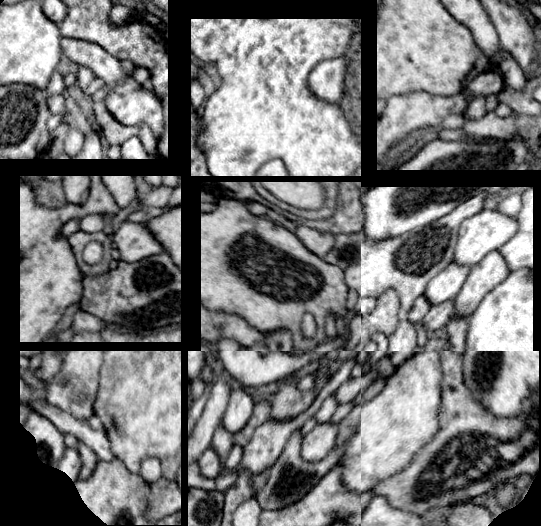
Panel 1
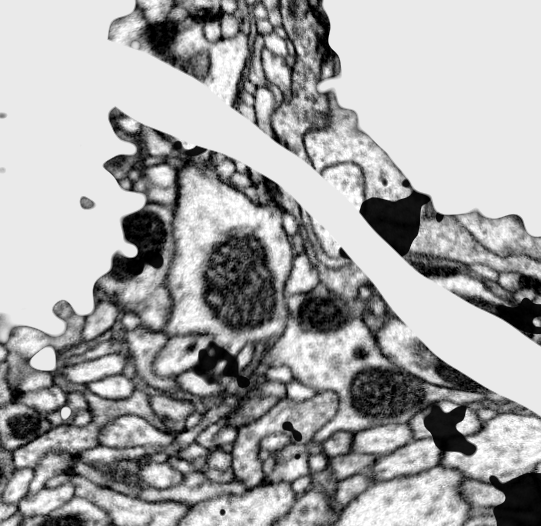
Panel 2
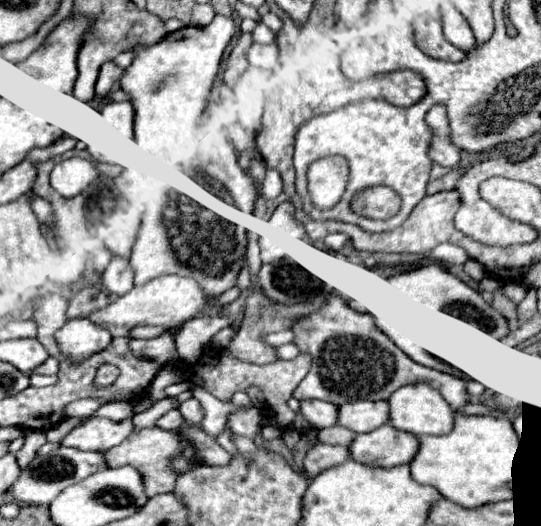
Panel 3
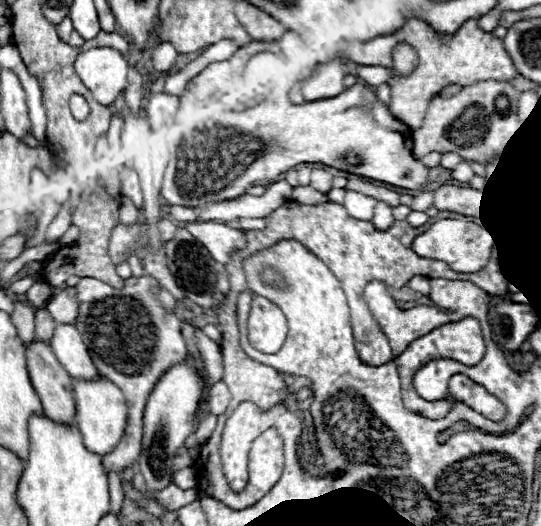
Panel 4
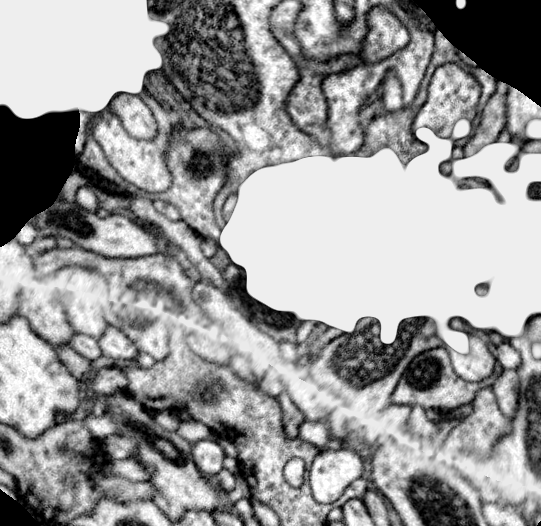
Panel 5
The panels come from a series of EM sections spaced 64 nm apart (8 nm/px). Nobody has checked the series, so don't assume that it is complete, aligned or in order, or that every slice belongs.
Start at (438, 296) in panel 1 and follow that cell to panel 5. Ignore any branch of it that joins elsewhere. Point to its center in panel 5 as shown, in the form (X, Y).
(81, 313)

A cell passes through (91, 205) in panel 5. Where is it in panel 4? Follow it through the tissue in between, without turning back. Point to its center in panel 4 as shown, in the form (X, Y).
(186, 479)

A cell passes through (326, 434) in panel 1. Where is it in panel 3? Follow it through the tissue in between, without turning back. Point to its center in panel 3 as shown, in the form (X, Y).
(94, 434)

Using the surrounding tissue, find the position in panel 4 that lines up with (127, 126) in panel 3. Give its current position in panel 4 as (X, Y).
(312, 95)

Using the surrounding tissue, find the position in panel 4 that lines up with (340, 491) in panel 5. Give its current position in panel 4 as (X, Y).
(93, 50)

